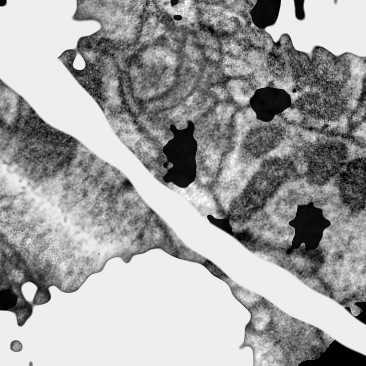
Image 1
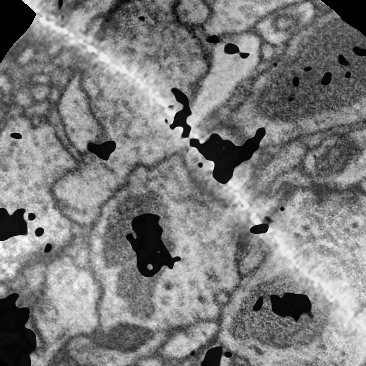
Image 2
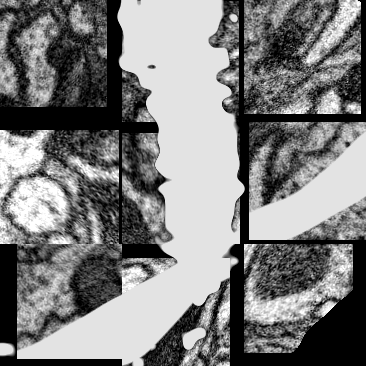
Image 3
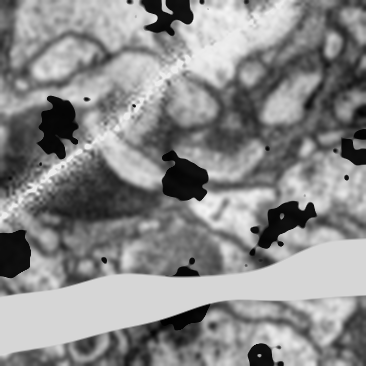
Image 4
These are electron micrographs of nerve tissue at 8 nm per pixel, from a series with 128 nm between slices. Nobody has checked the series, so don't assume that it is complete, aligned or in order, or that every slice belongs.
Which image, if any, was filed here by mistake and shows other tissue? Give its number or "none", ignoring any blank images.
none

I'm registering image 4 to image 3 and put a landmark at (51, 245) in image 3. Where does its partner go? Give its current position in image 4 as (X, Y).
(25, 93)

